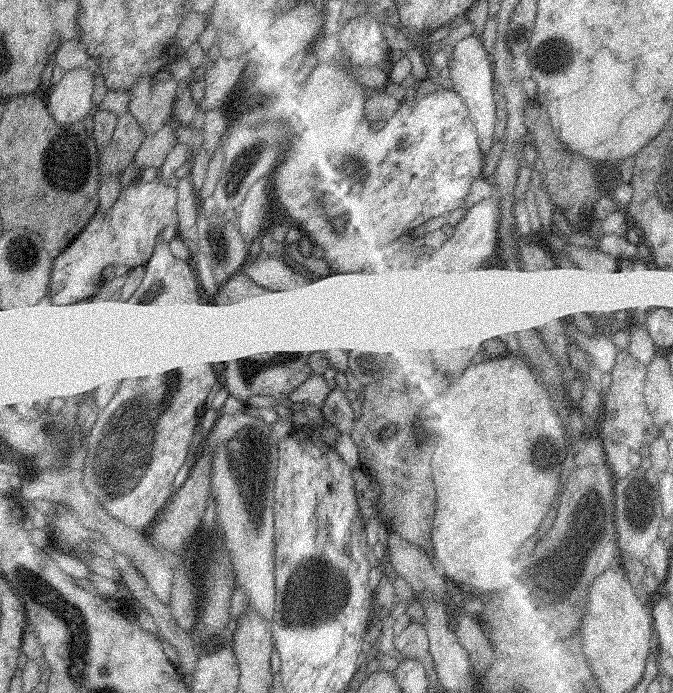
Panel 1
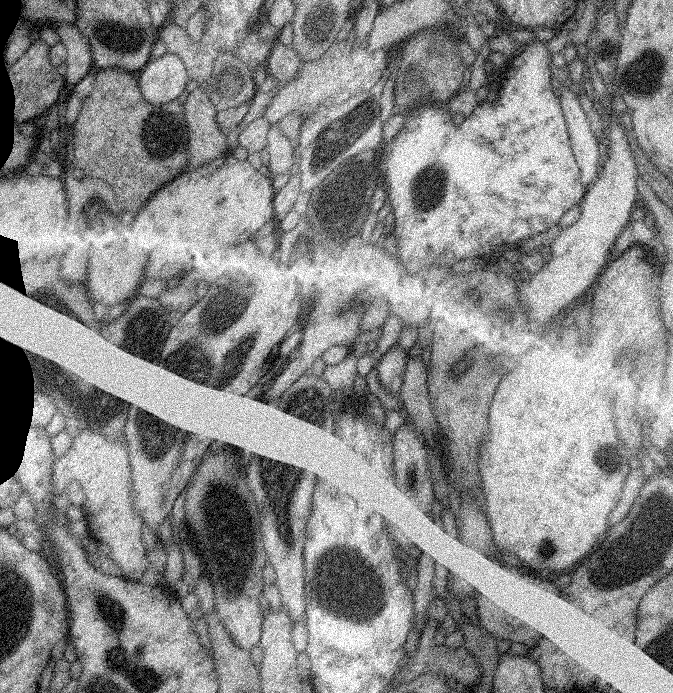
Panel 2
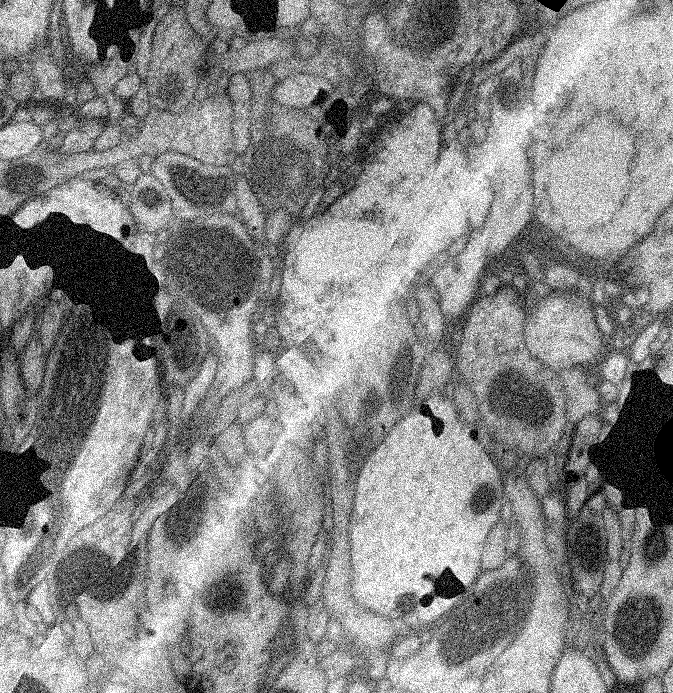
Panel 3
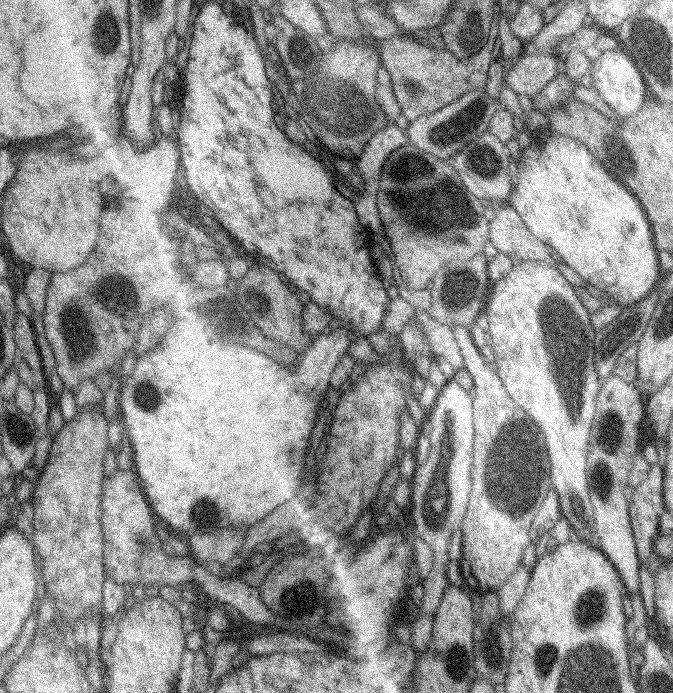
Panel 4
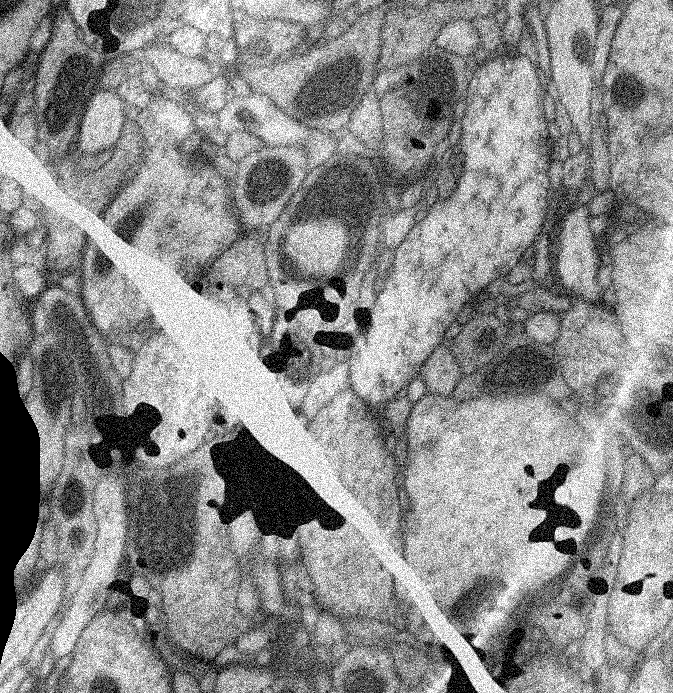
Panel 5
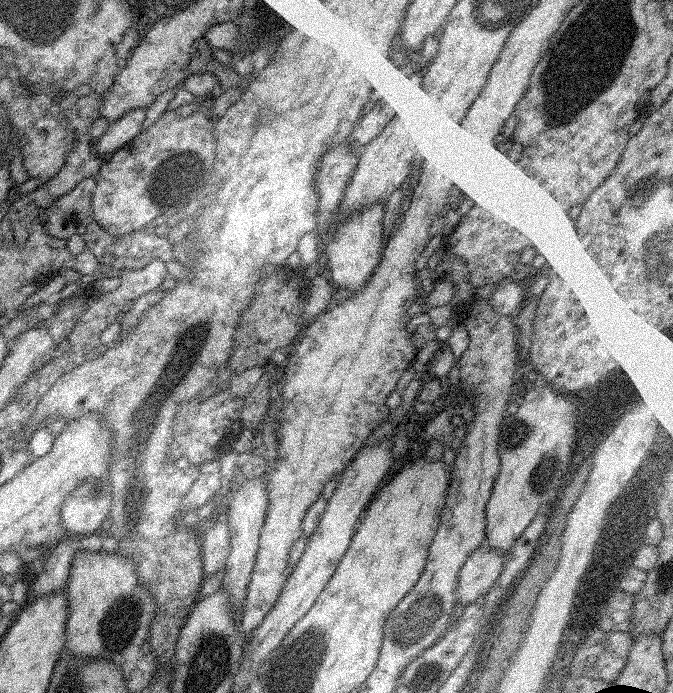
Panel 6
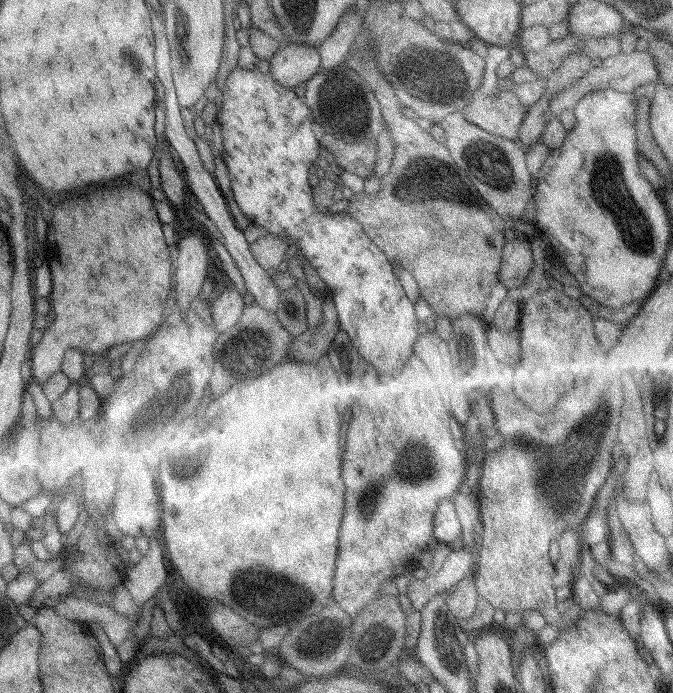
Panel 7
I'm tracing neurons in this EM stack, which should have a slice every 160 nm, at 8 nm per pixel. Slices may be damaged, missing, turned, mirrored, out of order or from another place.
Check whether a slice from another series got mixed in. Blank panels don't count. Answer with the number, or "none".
6

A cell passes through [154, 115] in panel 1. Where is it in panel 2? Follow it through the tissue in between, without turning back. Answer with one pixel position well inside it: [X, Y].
[232, 83]

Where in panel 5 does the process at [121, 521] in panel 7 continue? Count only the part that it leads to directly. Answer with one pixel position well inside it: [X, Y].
[638, 477]

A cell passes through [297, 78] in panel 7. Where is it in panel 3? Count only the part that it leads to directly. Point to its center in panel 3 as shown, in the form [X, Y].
[304, 91]

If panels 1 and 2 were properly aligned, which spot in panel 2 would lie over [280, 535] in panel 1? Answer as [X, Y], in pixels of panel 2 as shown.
[317, 517]

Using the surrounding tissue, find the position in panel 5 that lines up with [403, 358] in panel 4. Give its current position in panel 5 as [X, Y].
[341, 422]

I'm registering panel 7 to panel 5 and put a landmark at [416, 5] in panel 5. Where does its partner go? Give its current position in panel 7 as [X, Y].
[348, 20]

